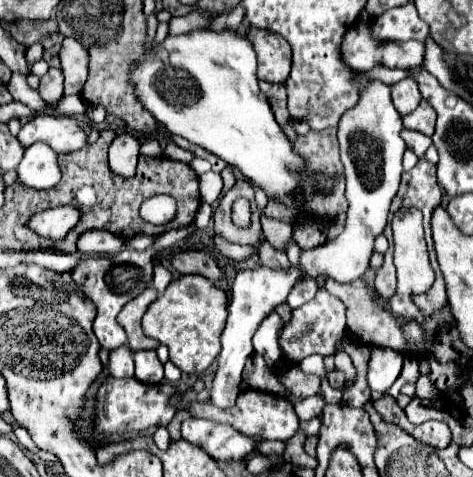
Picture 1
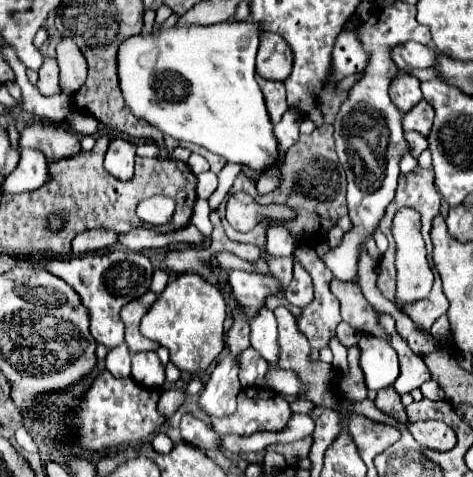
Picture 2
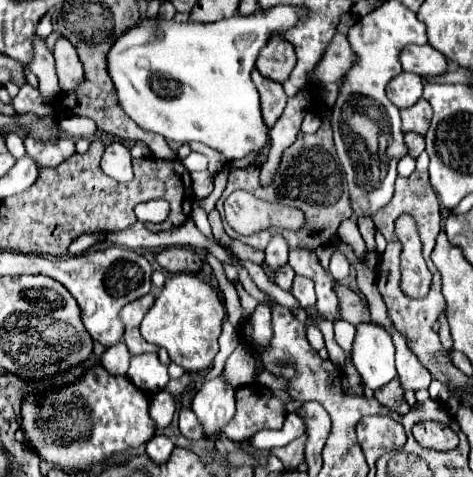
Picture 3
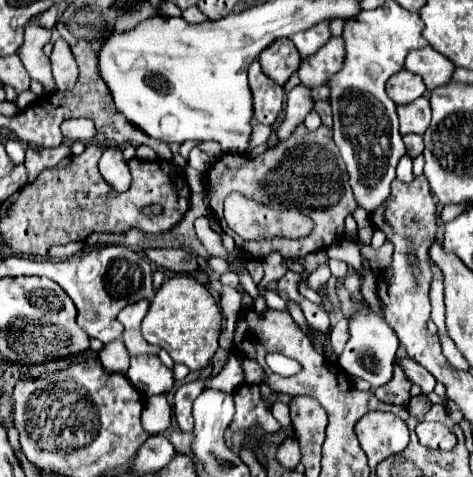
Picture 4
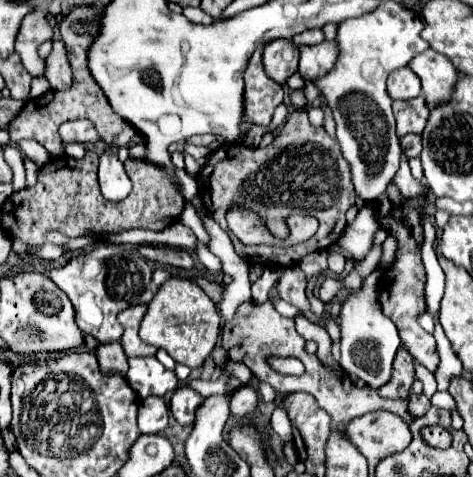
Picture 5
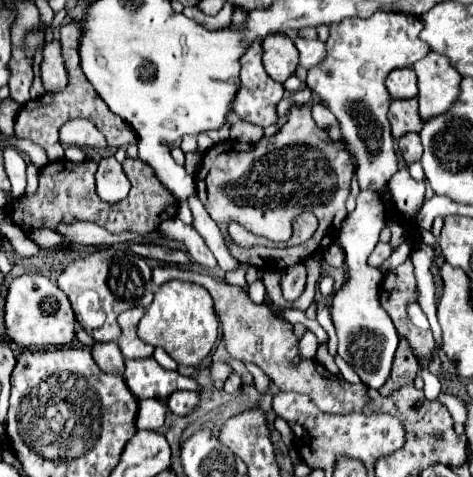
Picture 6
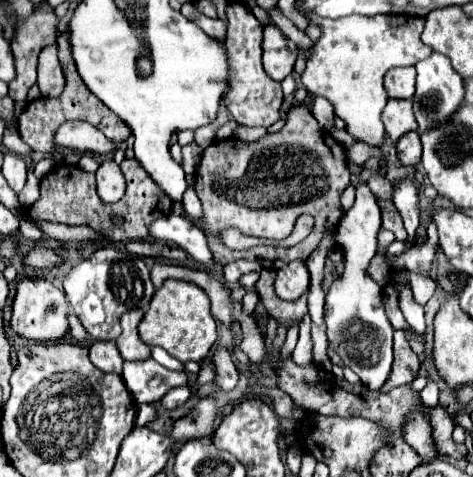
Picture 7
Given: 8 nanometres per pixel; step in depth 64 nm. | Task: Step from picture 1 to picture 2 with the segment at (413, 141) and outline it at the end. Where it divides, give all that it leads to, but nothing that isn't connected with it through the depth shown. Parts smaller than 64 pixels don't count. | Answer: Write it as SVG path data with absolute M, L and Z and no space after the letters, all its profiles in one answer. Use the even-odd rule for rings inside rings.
M404 132L404 138L408 140L408 144L410 144L410 154L412 154L414 158L418 158L418 156L422 154L422 150L428 148L428 140L426 140L422 134L418 134L418 132Z

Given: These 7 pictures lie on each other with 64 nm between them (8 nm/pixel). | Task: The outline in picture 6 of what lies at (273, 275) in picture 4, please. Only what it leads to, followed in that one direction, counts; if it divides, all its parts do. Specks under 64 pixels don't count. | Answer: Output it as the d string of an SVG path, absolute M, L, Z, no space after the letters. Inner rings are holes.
M258 280L258 282L250 284L250 286L248 286L248 296L250 296L254 302L264 302L264 298L266 298L266 286L264 286L264 282Z

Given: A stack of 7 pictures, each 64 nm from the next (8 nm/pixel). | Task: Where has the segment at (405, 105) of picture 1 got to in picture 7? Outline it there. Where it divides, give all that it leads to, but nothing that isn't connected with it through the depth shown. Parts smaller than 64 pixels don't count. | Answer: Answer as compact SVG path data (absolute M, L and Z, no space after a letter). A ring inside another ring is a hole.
M392 68L384 78L384 88L390 98L412 98L416 68Z

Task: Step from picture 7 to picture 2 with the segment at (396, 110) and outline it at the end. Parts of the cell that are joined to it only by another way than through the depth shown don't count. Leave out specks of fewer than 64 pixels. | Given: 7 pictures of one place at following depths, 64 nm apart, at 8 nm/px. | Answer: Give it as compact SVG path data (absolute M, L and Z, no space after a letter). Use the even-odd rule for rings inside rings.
M420 100L408 114L404 114L402 124L404 124L404 130L416 130L428 136L432 128L432 120L434 120L434 108L426 100Z

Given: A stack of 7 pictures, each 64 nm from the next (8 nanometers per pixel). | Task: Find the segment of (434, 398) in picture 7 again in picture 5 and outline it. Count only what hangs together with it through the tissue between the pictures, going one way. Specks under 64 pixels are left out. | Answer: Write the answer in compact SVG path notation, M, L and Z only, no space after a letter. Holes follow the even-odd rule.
M420 364L414 366L414 374L416 374L416 380L422 382L424 394L426 396L432 396L436 392L436 378L434 378L434 374L430 370L426 370L424 366L420 366Z

